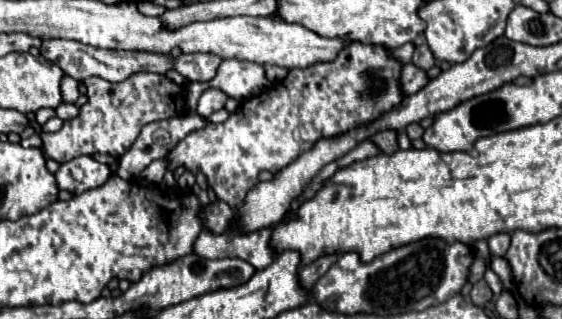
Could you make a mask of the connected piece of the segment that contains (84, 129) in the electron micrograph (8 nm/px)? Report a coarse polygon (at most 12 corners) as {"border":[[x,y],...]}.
{"border":[[140,72],[118,84],[92,76],[88,102],[44,158],[122,156],[146,124],[178,114],[182,88]]}

